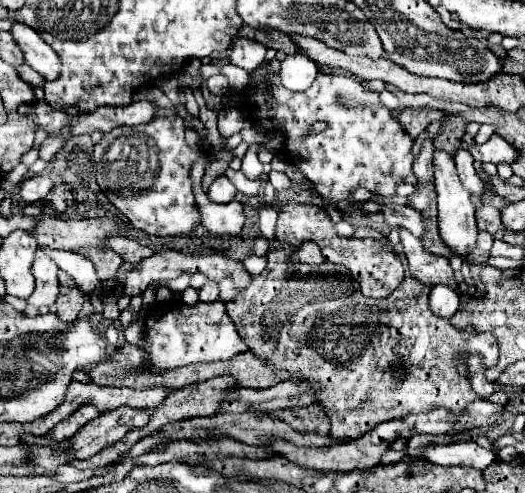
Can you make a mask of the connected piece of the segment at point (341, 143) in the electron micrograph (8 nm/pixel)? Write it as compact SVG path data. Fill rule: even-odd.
M270 73L270 79L264 81L264 83L254 85L254 91L250 91L250 93L256 93L254 109L256 109L256 121L258 121L258 125L262 125L266 129L266 119L270 121L274 133L284 139L284 147L292 155L291 158L296 159L289 160L289 162L300 167L299 169L304 175L318 185L318 189L320 189L318 193L322 197L330 199L332 203L340 203L340 201L346 201L350 191L356 189L356 187L366 187L368 191L376 193L380 197L392 197L392 195L396 195L396 185L400 185L400 183L412 183L412 185L416 185L416 177L412 173L412 161L414 161L414 157L410 153L412 139L404 133L404 129L398 123L398 119L392 117L390 109L386 109L380 103L378 93L364 91L360 87L360 83L356 79L352 79L352 77L330 75L330 73L322 73L312 83L312 89L314 91L302 91L302 93L288 91L288 89L284 89L278 83L278 77ZM296 109L318 109L318 111L314 111L308 121L302 121L296 127ZM314 121L326 121L328 123L326 131L322 131L318 135L308 135L306 129Z

